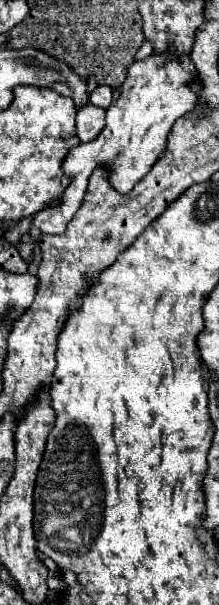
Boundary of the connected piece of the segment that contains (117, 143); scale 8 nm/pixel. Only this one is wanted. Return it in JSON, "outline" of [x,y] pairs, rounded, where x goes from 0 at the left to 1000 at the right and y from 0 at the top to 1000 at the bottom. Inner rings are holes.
{"outline":[[[753,89],[753,93],[680,93],[662,99],[635,99],[635,102],[607,102],[580,116],[580,132],[562,136],[553,142],[553,159],[489,179],[489,205],[479,212],[461,215],[461,221],[397,235],[397,238],[361,238],[342,245],[315,248],[306,261],[288,264],[279,278],[288,284],[306,284],[306,291],[324,291],[324,304],[306,307],[306,314],[288,317],[279,324],[279,334],[260,340],[224,340],[205,347],[187,347],[178,354],[151,357],[151,374],[187,380],[187,387],[288,387],[297,374],[333,360],[333,354],[361,347],[370,340],[370,331],[379,331],[379,321],[388,321],[388,311],[397,311],[397,298],[406,298],[406,288],[443,278],[443,274],[470,274],[470,281],[489,284],[489,298],[507,301],[507,307],[543,317],[543,321],[580,321],[671,284],[680,278],[708,271],[708,264],[735,258],[735,251],[753,248],[753,238],[763,238],[763,221],[781,215],[781,208],[799,205],[799,198],[854,185],[872,185],[890,179],[890,169],[900,169],[900,155],[854,145],[854,139],[890,129],[890,112],[872,106],[863,96],[826,96],[826,99],[799,99],[781,89]]]}

